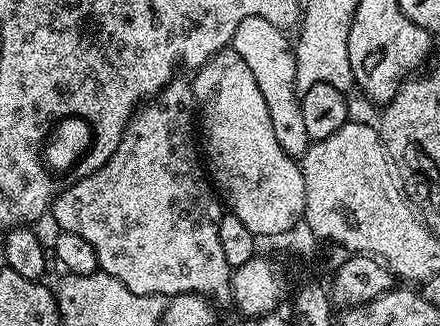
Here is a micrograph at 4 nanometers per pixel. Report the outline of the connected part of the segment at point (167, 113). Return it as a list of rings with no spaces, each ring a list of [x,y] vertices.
[[[173,78],[170,80],[160,92],[156,92],[152,99],[146,101],[130,120],[126,121],[121,142],[117,146],[117,150],[113,150],[113,158],[109,158],[109,162],[105,166],[101,166],[96,172],[88,176],[79,176],[76,179],[76,184],[69,185],[64,192],[62,189],[56,195],[53,201],[53,216],[55,212],[55,220],[60,224],[58,227],[62,231],[80,235],[81,238],[85,238],[86,242],[89,242],[96,252],[98,271],[117,278],[117,282],[121,282],[121,286],[129,286],[129,290],[133,290],[133,294],[161,294],[170,298],[182,292],[195,292],[199,296],[208,298],[226,297],[231,290],[233,270],[229,266],[229,262],[225,262],[225,254],[221,251],[221,237],[217,234],[217,226],[223,215],[225,215],[225,208],[213,187],[212,181],[209,179],[208,173],[205,171],[204,161],[201,159],[201,148],[197,143],[195,89],[190,79],[179,79]]]

